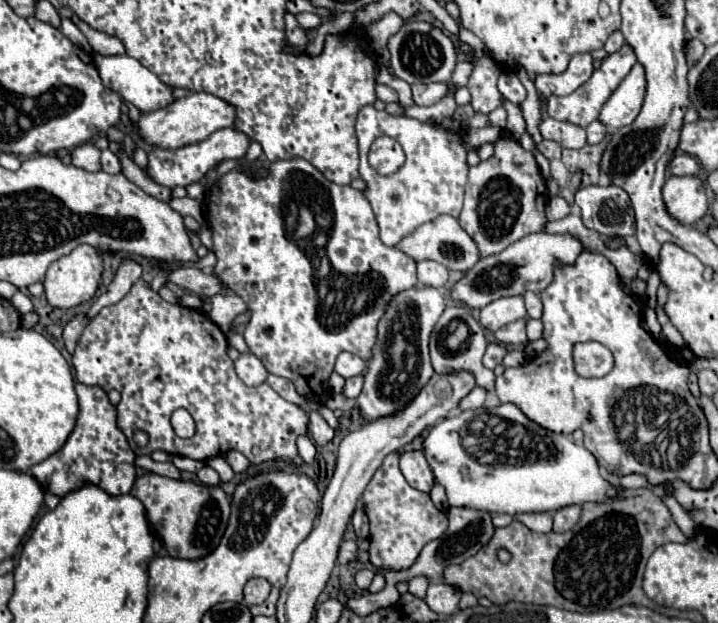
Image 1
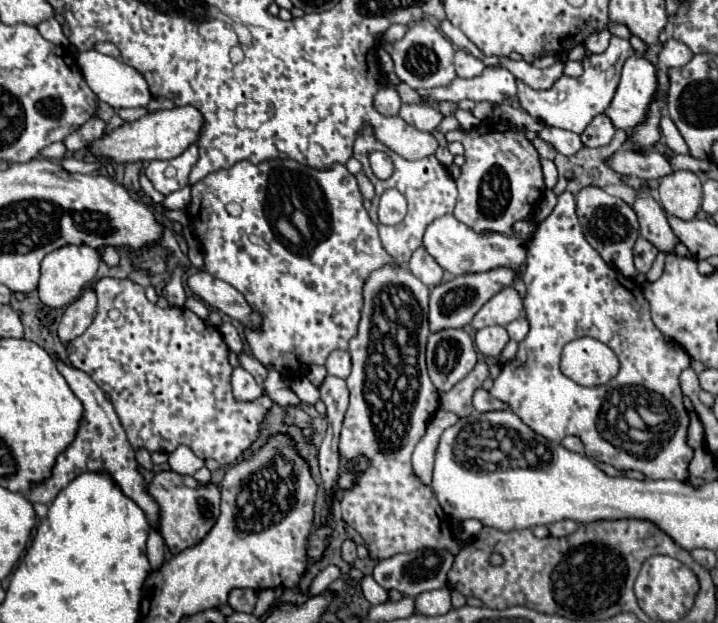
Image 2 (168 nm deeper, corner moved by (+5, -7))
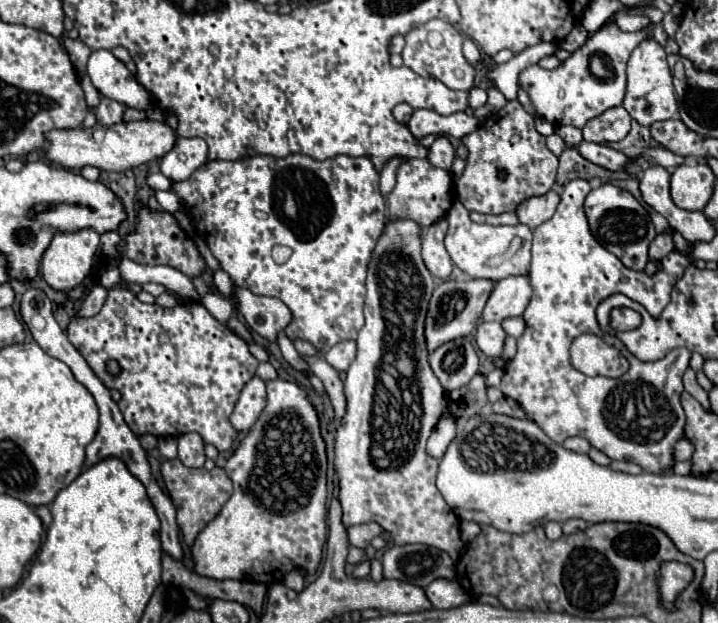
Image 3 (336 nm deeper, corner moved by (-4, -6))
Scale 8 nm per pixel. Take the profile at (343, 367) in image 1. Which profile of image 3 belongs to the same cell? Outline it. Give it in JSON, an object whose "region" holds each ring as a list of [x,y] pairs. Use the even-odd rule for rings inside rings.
{"region":[[[343,341],[325,353],[325,361],[333,365],[337,371],[347,371],[355,359],[355,351],[357,351],[355,341]]]}

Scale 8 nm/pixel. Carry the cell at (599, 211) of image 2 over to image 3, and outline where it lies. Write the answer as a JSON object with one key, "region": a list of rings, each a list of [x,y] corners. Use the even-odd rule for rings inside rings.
{"region":[[[605,183],[597,189],[591,189],[591,193],[585,199],[585,213],[591,225],[593,237],[613,255],[621,259],[621,263],[629,269],[643,271],[649,257],[647,247],[657,235],[653,229],[653,223],[649,219],[649,213],[643,209],[643,205],[625,189],[619,189],[611,183]]]}

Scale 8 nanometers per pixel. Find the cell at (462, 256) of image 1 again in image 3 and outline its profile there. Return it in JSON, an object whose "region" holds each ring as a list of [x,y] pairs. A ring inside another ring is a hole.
{"region":[[[455,201],[451,211],[447,213],[447,235],[445,235],[445,247],[453,263],[467,273],[469,277],[483,277],[483,279],[505,279],[511,275],[527,275],[531,265],[531,247],[533,233],[525,225],[489,225],[489,223],[475,223],[469,217],[469,211],[463,207],[463,203]]]}

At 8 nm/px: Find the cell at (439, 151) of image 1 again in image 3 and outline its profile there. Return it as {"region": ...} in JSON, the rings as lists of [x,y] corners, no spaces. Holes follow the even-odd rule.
{"region":[[[405,159],[397,169],[397,185],[389,195],[389,221],[415,221],[421,229],[431,227],[447,215],[455,199],[453,177],[449,171],[431,165],[427,159]]]}

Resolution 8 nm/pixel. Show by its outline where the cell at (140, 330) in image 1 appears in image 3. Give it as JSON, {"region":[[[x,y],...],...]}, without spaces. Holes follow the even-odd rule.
{"region":[[[115,265],[99,271],[99,285],[105,285],[109,291],[103,309],[89,319],[73,317],[67,337],[105,387],[121,393],[119,409],[131,431],[137,437],[145,433],[155,437],[199,433],[203,443],[219,451],[229,451],[237,441],[237,431],[229,417],[239,391],[255,375],[259,365],[249,353],[247,343],[227,325],[211,317],[201,303],[175,305],[173,309],[141,303],[137,293],[121,285]],[[117,305],[127,311],[123,319],[113,311]],[[109,359],[119,363],[121,371],[117,375],[107,371]]]}

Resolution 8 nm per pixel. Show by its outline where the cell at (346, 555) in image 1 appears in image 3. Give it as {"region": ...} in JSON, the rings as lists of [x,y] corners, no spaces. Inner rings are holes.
{"region":[[[365,523],[365,525],[353,525],[347,529],[349,533],[349,543],[353,547],[359,547],[359,549],[365,549],[373,537],[377,537],[381,533],[381,527],[377,523]]]}

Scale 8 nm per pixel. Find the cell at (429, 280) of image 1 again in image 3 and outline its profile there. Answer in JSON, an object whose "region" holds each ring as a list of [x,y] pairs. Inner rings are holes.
{"region":[[[441,219],[439,223],[427,227],[423,235],[423,263],[429,269],[429,273],[439,279],[447,279],[453,271],[453,261],[443,245],[445,233],[447,233],[447,221]]]}

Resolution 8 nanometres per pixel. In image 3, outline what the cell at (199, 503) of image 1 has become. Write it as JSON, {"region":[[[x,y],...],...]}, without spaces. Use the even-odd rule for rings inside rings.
{"region":[[[179,459],[165,461],[161,465],[161,475],[165,481],[165,487],[169,491],[169,497],[177,509],[177,525],[181,529],[183,541],[191,547],[195,537],[201,533],[201,529],[211,523],[221,507],[227,503],[231,497],[231,479],[225,475],[223,469],[215,467],[213,471],[207,469],[187,469]]]}

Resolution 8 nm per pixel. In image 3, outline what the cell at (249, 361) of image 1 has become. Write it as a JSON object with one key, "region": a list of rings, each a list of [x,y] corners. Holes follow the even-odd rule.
{"region":[[[251,377],[251,381],[243,387],[241,397],[235,405],[235,411],[231,415],[231,423],[237,431],[247,431],[253,427],[253,423],[259,419],[263,407],[267,401],[267,389],[265,381],[261,377]]]}

